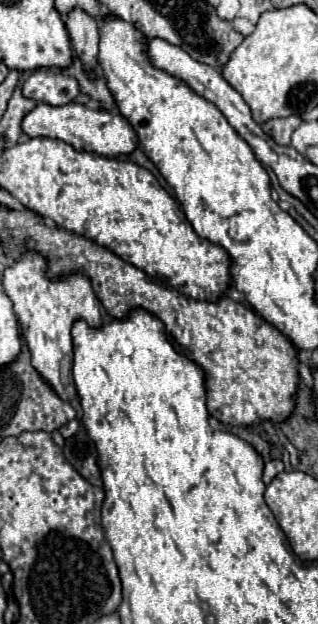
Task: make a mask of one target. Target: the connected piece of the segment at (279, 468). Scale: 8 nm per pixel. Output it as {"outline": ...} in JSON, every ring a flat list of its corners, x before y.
{"outline":[[268,461,268,463,264,465,264,477,262,477,262,481,268,485,268,483,274,479,274,475,278,475,278,473,282,473,282,471,284,471,282,461]]}

